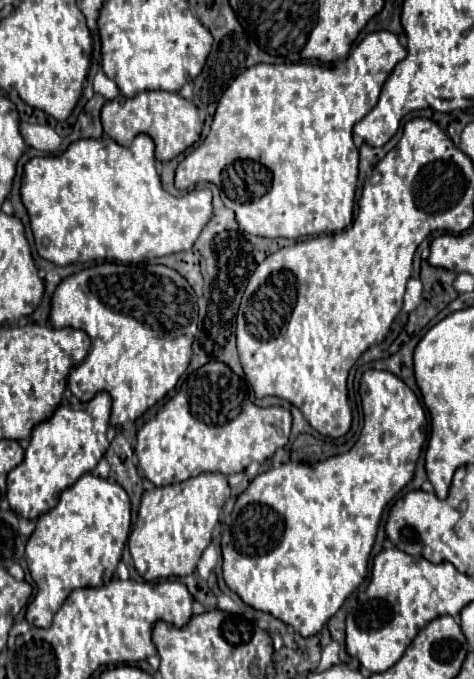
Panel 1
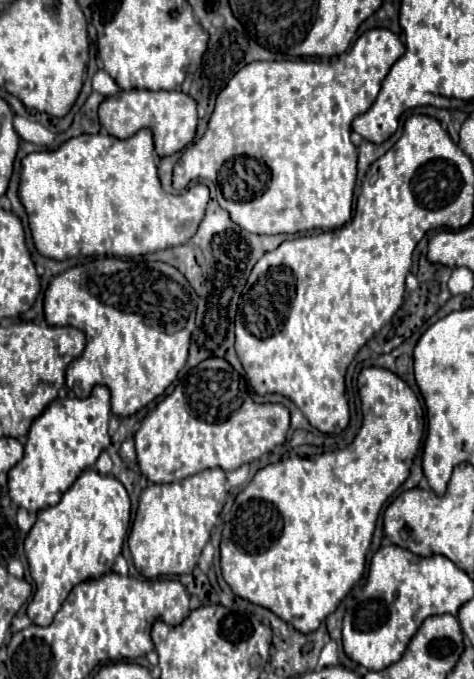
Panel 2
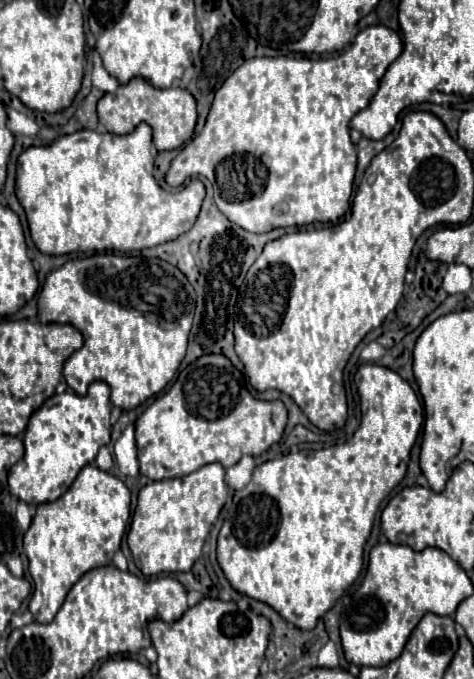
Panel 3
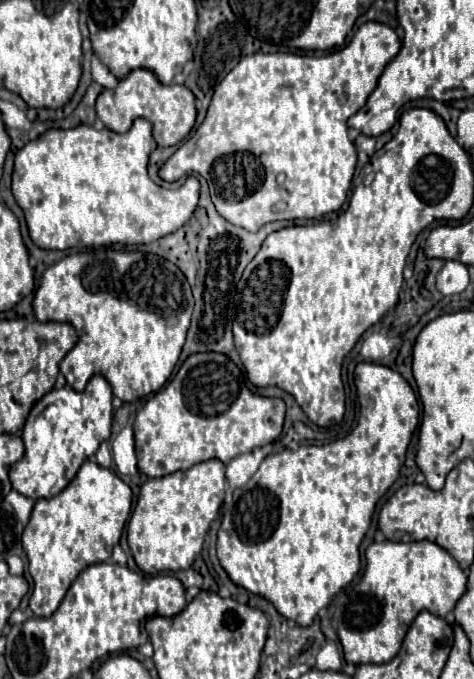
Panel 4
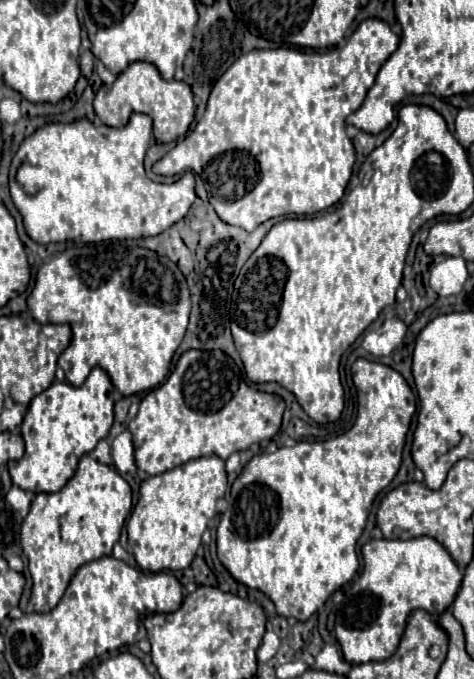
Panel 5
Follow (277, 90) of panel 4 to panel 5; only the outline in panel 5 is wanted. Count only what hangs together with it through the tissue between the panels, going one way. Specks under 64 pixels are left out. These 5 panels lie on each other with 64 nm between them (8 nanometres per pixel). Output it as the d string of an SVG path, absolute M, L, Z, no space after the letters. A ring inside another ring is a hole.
M368 18L368 20L360 22L360 26L352 32L352 36L346 40L346 44L332 48L332 50L326 50L326 52L304 52L304 50L296 50L296 48L281 47L274 48L274 50L250 50L246 54L240 54L234 60L234 64L212 86L212 92L210 92L202 120L162 160L154 162L152 170L156 174L162 174L162 176L174 176L174 174L182 174L186 170L202 174L206 184L208 184L208 200L210 200L212 208L216 210L216 214L220 216L220 220L224 220L226 224L232 224L232 226L240 226L244 230L256 230L262 222L276 218L276 216L288 216L288 214L312 216L320 210L330 208L332 204L336 204L344 196L344 190L346 190L346 184L352 176L352 166L356 160L352 140L346 136L346 116L350 112L358 110L366 92L374 84L374 78L376 78L382 62L398 48L398 42L400 42L398 36L390 30L390 26L386 22L382 22L378 18Z

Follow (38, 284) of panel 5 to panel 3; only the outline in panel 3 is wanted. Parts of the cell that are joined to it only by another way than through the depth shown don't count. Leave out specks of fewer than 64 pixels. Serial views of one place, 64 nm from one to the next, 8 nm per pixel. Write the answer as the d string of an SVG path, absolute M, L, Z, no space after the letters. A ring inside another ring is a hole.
M98 252L88 258L68 260L46 276L38 296L38 318L40 322L68 322L84 336L84 346L76 350L62 368L68 386L76 394L84 396L94 380L104 380L112 388L112 404L122 410L132 410L150 396L160 394L174 378L186 354L194 304L196 292L176 266L160 258Z

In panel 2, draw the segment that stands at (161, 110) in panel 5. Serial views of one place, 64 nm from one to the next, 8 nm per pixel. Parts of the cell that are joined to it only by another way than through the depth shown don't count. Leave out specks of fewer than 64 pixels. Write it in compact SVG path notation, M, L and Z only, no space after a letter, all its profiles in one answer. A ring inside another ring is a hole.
M118 90L114 96L104 98L104 102L98 108L98 116L106 132L116 138L130 138L140 128L150 128L154 132L158 156L170 156L174 152L180 152L188 142L194 140L198 124L196 102L182 90Z

